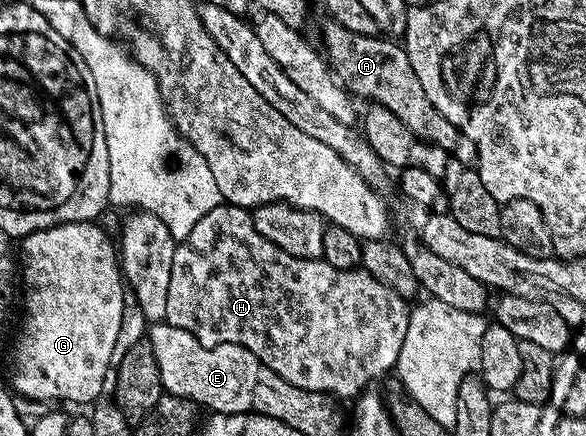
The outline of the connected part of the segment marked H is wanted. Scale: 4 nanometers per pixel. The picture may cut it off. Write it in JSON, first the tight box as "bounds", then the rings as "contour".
{"bounds":[165,204,409,400],"contour":[[[222,204],[207,212],[190,234],[176,243],[165,321],[183,328],[183,332],[191,332],[204,346],[239,344],[247,352],[255,352],[271,372],[283,376],[295,388],[332,394],[337,400],[353,400],[368,387],[368,382],[396,367],[403,336],[407,336],[409,311],[406,299],[365,269],[340,270],[331,268],[321,258],[291,256],[259,236],[246,207]]]}

